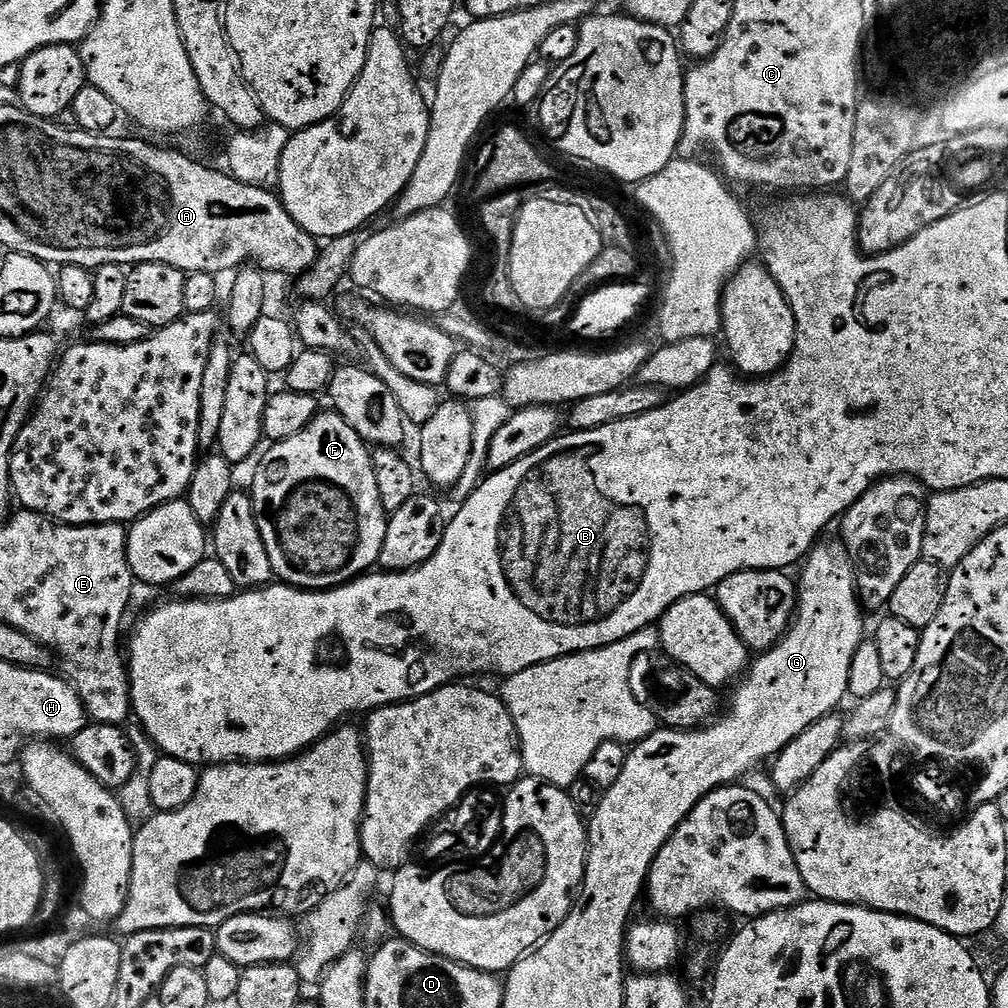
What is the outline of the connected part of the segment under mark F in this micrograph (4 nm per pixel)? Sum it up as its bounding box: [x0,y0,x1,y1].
[252,411,388,590]

